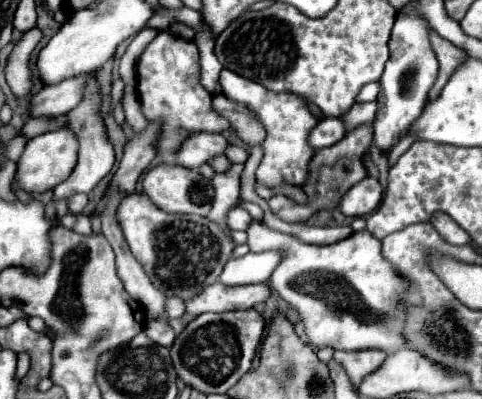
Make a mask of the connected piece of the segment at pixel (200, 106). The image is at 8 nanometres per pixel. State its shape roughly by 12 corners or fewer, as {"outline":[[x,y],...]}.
{"outline":[[160,32],[142,52],[138,92],[162,124],[158,154],[190,132],[226,132],[200,84],[194,42]]}

